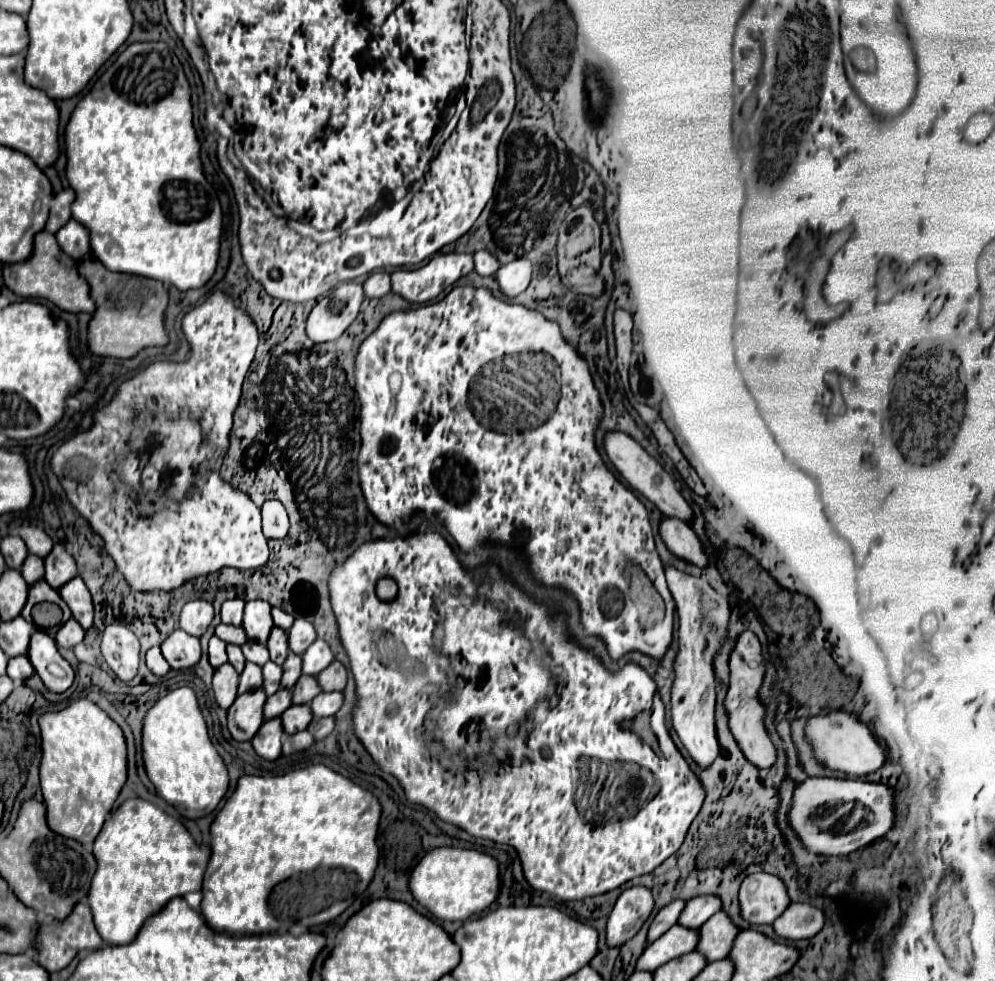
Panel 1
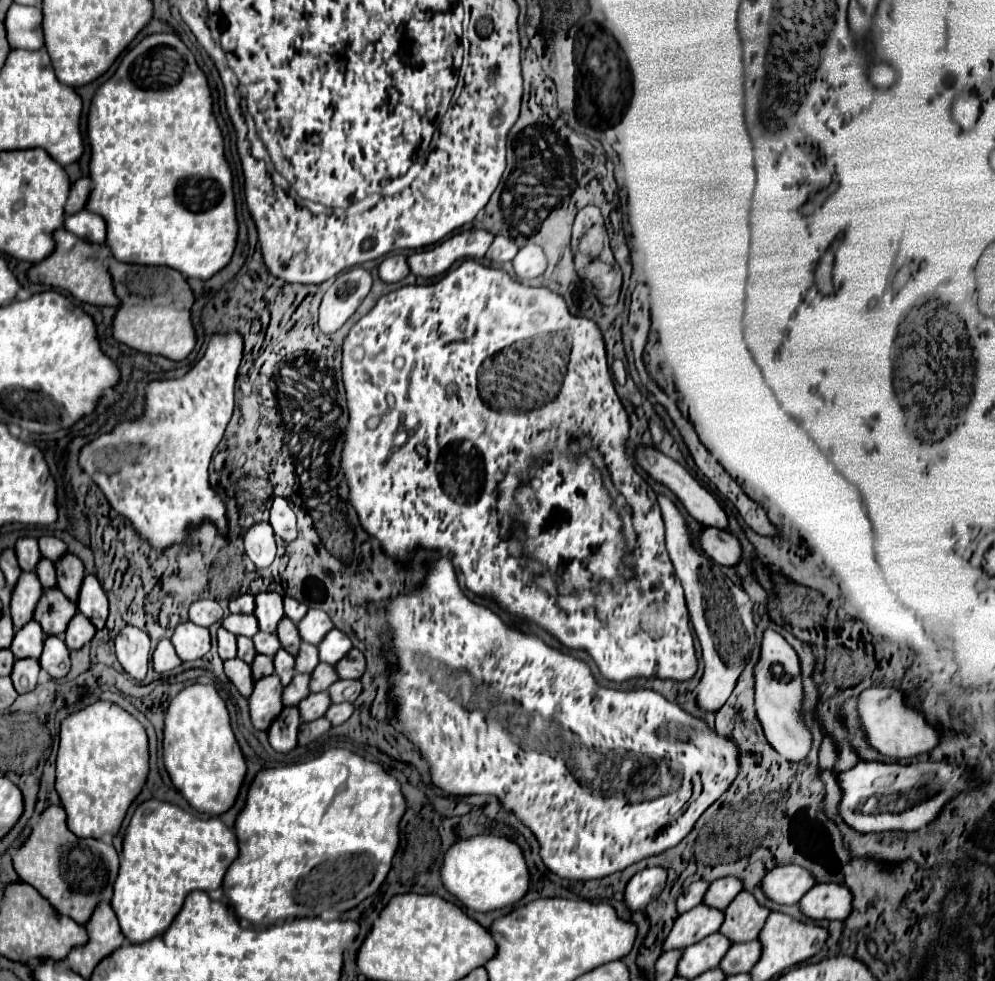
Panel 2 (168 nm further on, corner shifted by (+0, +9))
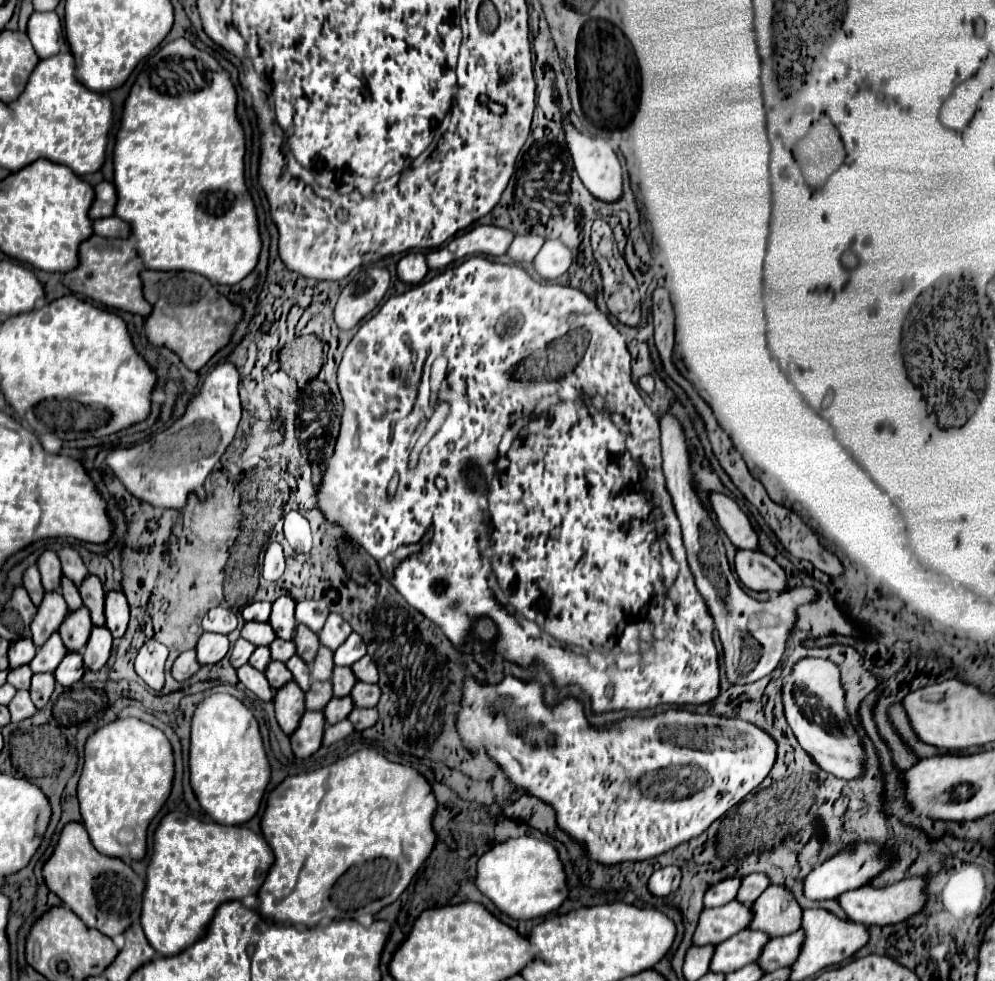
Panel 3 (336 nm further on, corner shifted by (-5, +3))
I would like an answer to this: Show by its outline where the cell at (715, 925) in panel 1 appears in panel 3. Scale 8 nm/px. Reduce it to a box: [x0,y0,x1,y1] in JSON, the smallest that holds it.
[750,885,802,937]

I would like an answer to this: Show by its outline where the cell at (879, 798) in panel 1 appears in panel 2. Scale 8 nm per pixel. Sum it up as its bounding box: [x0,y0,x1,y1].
[837,763,969,833]

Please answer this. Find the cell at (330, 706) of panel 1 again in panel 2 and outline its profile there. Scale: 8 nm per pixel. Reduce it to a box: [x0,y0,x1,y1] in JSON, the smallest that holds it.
[327,679,361,703]

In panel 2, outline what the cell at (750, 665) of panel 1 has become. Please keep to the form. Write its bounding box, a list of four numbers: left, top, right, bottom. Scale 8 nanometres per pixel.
[753,629,811,761]

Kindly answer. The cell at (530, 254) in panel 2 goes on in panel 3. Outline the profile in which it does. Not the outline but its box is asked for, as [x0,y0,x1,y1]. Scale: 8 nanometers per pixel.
[534,239,572,279]

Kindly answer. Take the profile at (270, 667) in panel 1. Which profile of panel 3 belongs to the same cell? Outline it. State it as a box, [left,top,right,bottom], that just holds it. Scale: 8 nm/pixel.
[288,655,310,691]

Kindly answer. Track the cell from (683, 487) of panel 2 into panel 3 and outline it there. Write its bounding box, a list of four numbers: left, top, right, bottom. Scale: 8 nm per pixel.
[710,493,760,551]

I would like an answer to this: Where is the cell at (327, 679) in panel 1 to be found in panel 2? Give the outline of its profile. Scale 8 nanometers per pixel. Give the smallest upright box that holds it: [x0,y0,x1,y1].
[335,649,365,679]

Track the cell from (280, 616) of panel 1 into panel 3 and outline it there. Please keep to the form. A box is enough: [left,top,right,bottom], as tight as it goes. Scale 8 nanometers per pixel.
[296,601,330,633]

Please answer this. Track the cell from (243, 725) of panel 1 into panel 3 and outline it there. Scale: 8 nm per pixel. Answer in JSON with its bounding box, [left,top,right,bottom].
[274,681,306,735]

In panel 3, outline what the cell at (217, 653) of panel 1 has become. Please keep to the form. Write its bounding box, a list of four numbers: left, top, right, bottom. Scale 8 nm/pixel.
[230,639,256,669]

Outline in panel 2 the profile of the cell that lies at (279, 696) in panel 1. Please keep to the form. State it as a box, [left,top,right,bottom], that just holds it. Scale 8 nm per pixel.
[281,673,309,707]

